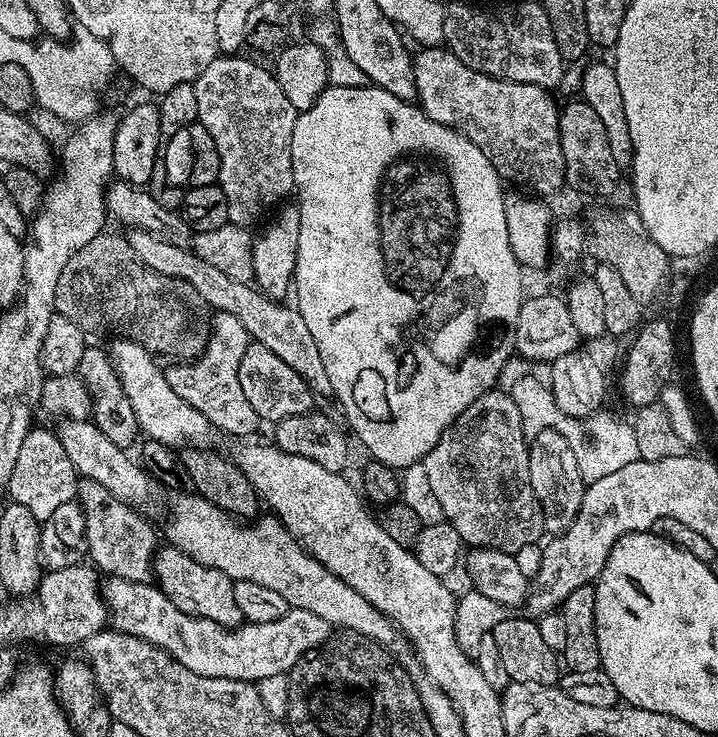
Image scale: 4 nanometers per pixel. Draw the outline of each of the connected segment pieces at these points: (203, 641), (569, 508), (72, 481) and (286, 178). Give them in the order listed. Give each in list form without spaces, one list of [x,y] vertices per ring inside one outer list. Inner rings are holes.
[[[117,576],[107,577],[102,584],[102,599],[107,608],[107,619],[117,632],[125,632],[134,638],[142,638],[156,648],[161,648],[168,656],[172,656],[186,670],[194,670],[194,674],[202,674],[206,678],[234,678],[259,682],[266,678],[285,675],[304,657],[307,652],[314,650],[326,638],[331,636],[334,629],[326,622],[326,618],[318,618],[318,614],[310,614],[310,610],[289,608],[282,618],[274,618],[274,622],[258,622],[257,624],[241,623],[234,628],[223,628],[218,622],[210,622],[206,618],[198,618],[190,614],[182,614],[166,594],[157,588],[155,583],[128,582],[126,578]]]
[[[559,427],[546,428],[537,436],[531,437],[528,445],[528,457],[530,458],[530,486],[534,486],[534,498],[538,498],[538,506],[544,515],[544,530],[548,534],[564,532],[570,522],[578,514],[578,506],[582,506],[582,498],[586,483],[578,470],[578,461],[574,458],[574,450],[570,448],[568,438],[564,437]]]
[[[39,426],[33,427],[22,438],[22,447],[18,450],[18,458],[14,462],[14,470],[10,474],[7,495],[11,503],[26,506],[37,521],[48,519],[58,506],[69,503],[76,496],[78,477],[70,458],[66,458],[66,450],[62,450],[62,442],[55,431]]]
[[[240,54],[217,55],[216,60],[210,62],[210,66],[206,66],[206,70],[202,70],[202,74],[194,81],[194,87],[198,94],[197,121],[210,130],[210,138],[214,138],[214,146],[218,146],[218,183],[222,194],[226,194],[229,221],[241,226],[252,226],[267,208],[275,209],[281,202],[287,201],[296,187],[292,169],[292,135],[298,113],[294,106],[290,106],[286,94],[282,94],[275,75],[269,69],[267,72],[262,65],[243,60],[242,57]]]

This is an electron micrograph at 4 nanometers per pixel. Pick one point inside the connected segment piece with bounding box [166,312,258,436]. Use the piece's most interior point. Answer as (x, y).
(210, 384)

